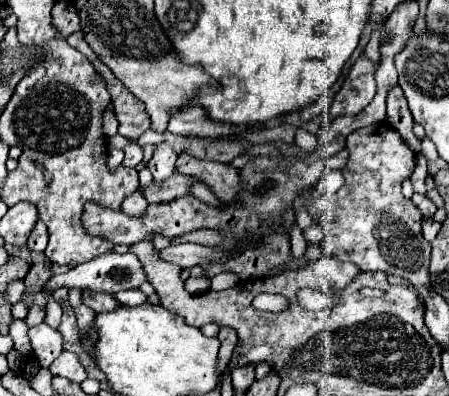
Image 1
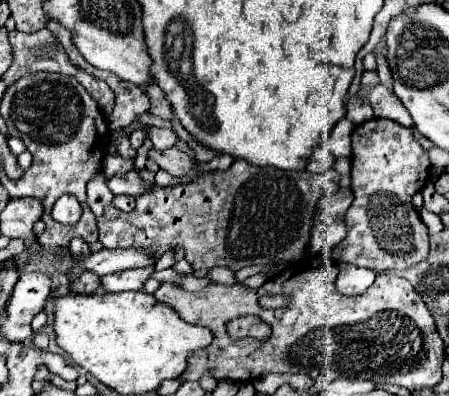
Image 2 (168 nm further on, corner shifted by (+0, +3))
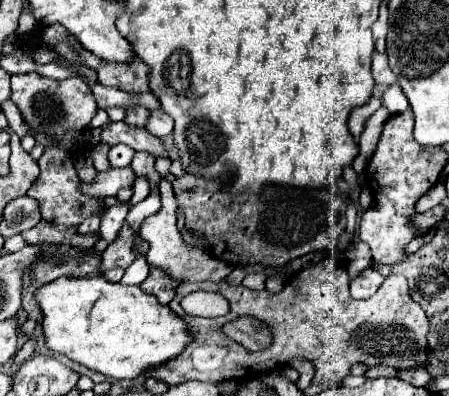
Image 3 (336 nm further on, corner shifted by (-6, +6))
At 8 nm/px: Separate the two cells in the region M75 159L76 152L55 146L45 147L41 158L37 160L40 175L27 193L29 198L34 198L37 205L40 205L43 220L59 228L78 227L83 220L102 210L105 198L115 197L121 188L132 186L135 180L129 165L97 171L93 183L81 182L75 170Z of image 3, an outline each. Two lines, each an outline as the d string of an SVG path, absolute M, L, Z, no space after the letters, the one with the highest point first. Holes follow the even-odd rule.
M45 147L39 164L40 175L28 190L29 198L34 198L40 205L41 216L45 222L51 222L59 228L78 227L83 220L100 212L104 207L103 201L85 197L77 187L80 185L80 177L75 170L76 152L69 152L64 148Z
M109 168L105 171L97 171L93 183L80 182L77 189L85 197L95 198L96 201L104 201L105 198L115 197L121 188L134 184L135 175L132 168Z

